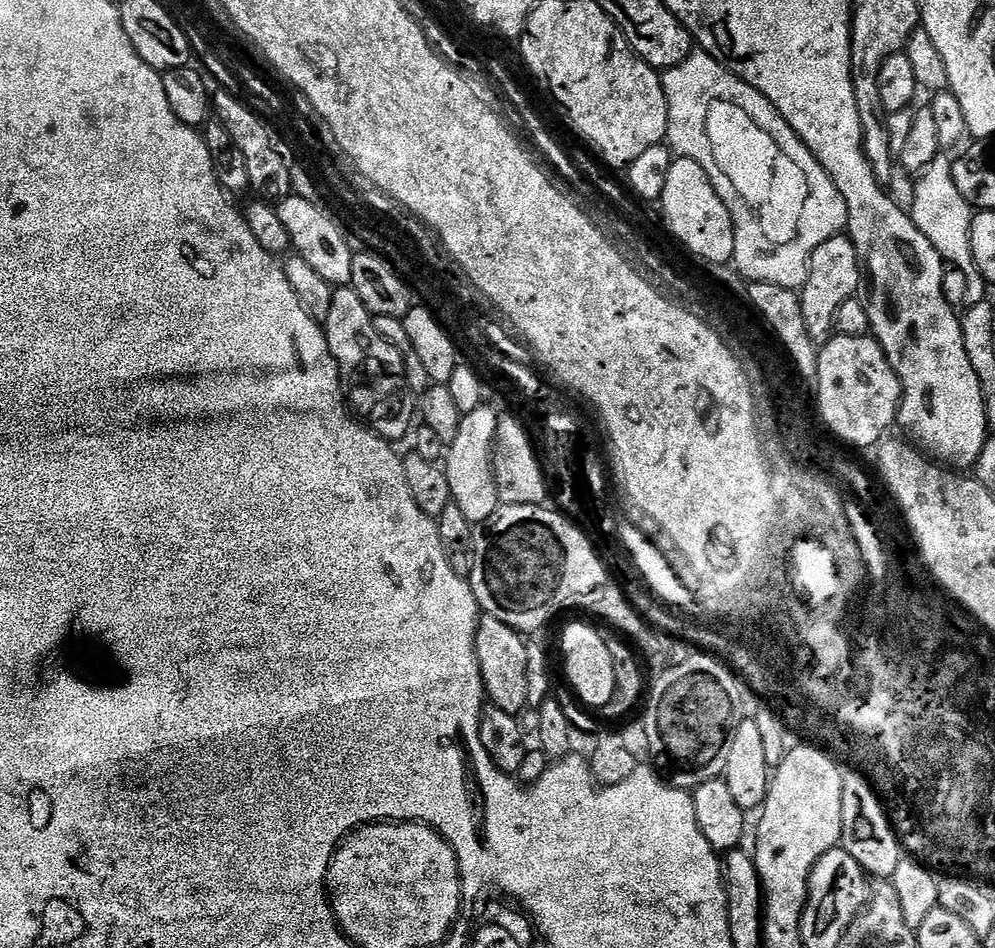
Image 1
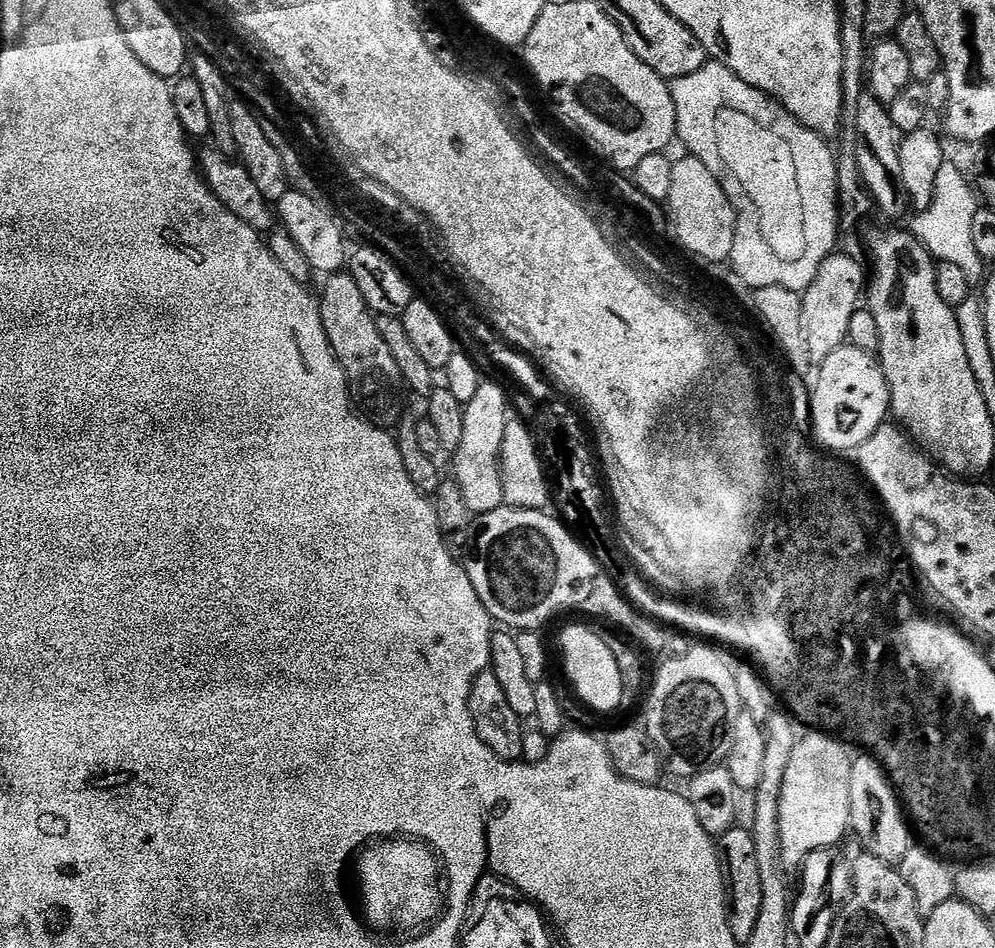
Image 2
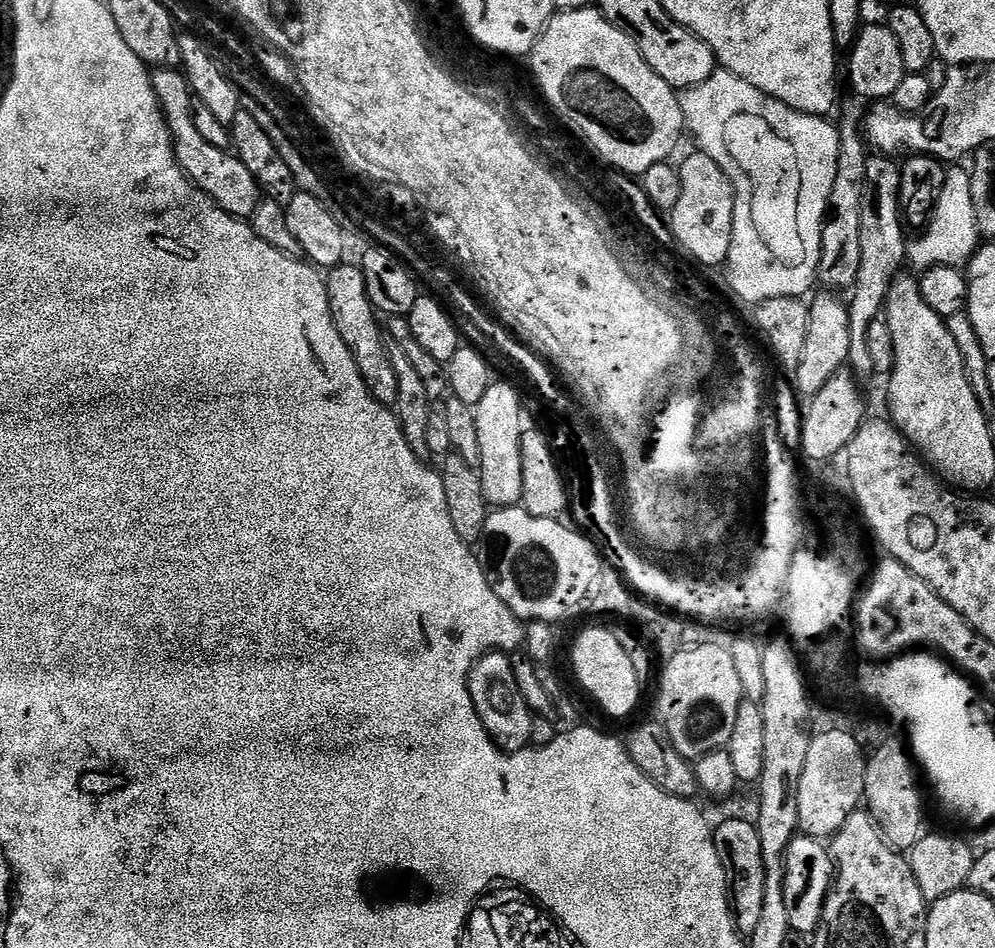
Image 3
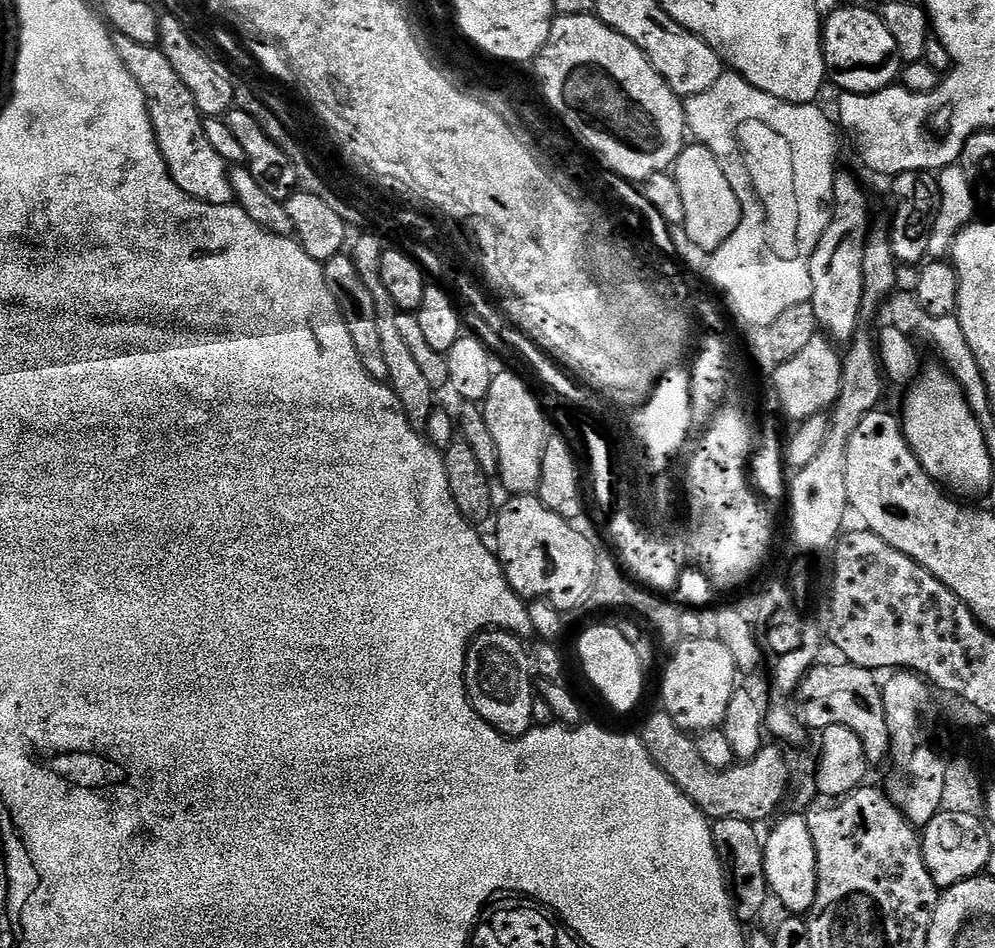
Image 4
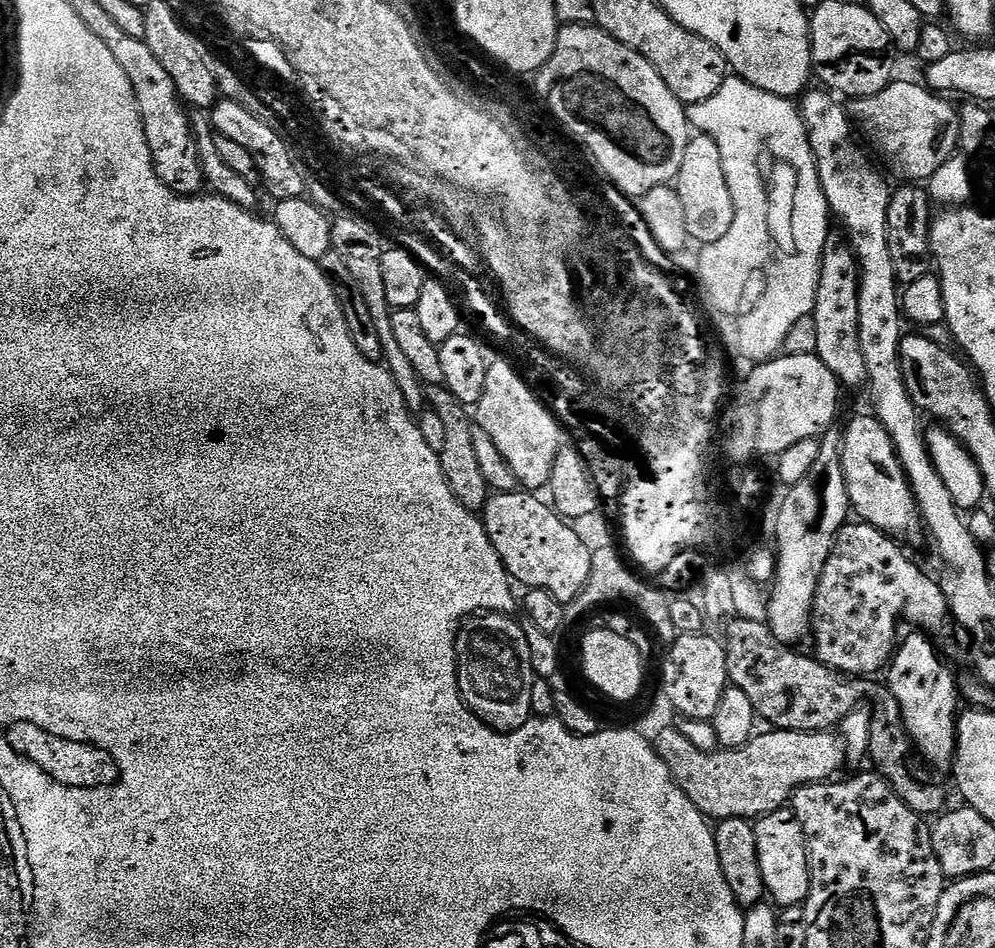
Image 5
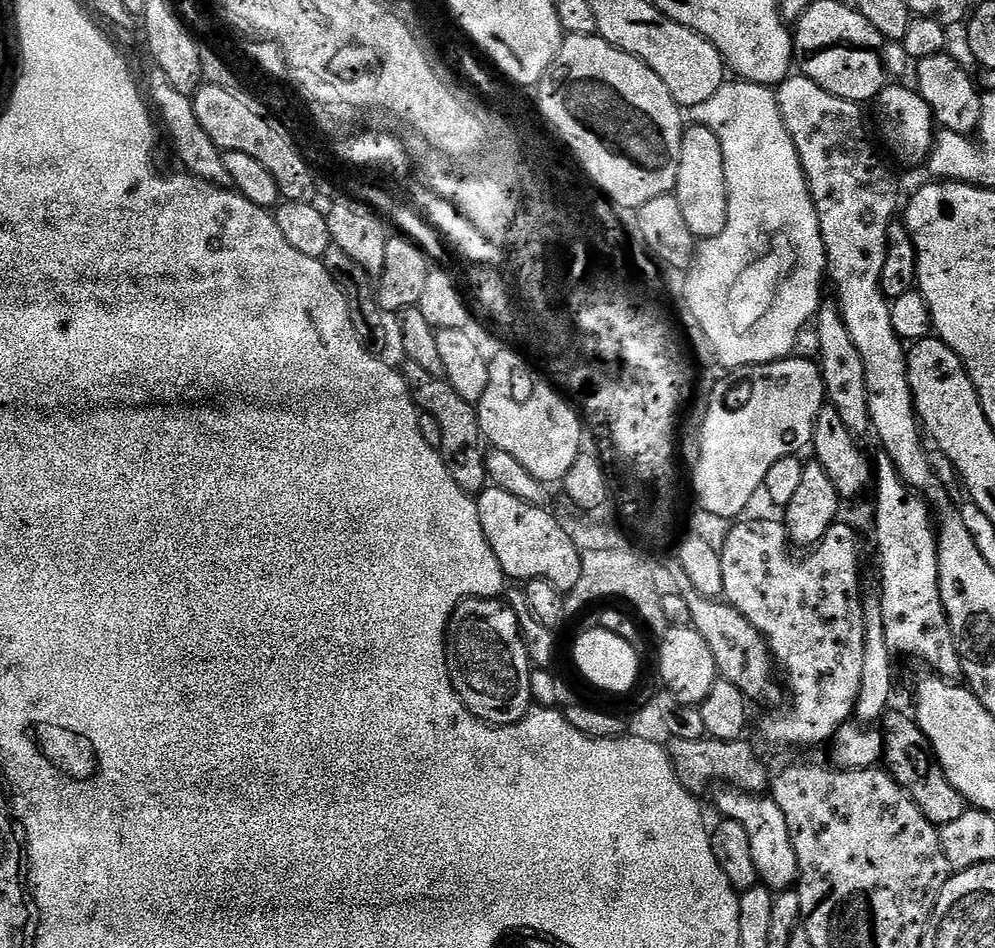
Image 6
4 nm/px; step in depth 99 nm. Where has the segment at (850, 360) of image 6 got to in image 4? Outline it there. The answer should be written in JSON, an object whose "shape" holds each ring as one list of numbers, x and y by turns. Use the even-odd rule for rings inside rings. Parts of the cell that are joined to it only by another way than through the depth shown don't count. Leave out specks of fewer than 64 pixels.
{"shape":[[844,170,837,171,834,178,834,194,832,195,832,217,822,230,822,238,818,238,818,246,814,246,814,254,810,258,810,282,812,283,812,299,814,314,819,331,837,346,852,343,862,319,862,294,864,293,864,275,862,274,862,258,864,247,868,241,870,223,868,224,868,200,859,182]]}

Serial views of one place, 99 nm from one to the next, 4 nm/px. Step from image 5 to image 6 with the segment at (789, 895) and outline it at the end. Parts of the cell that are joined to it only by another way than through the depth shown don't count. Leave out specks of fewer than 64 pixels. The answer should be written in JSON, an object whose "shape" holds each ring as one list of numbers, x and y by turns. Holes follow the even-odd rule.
{"shape":[[731,786,720,791,724,792,716,796,716,808,721,812,719,815,742,822,742,826,746,826,746,834,750,834,750,851,754,854,754,866,758,866,759,883,776,894,789,891,797,883,800,867,786,814,782,814,775,800,767,795,741,792]]}

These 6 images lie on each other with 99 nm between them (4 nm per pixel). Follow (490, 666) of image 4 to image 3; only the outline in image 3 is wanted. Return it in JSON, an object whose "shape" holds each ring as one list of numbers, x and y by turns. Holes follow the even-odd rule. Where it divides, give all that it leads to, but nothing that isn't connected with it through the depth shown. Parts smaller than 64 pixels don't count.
{"shape":[[504,650,488,652,483,656,477,664,472,666,468,671,468,689,470,690,470,698,472,705,476,708,476,716,482,722,482,726,488,732,493,744,497,748,501,748,503,752,520,752,523,748,532,744,530,738,530,722,534,718,534,713,526,706,526,702,522,698,522,694,518,690,516,676,513,673,513,657,508,657,509,653]]}

